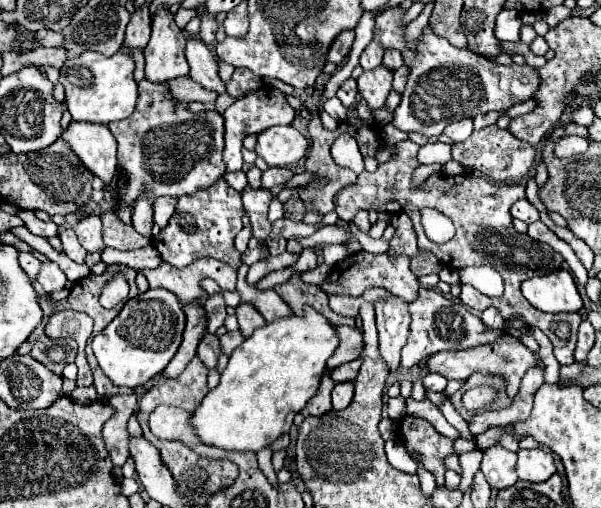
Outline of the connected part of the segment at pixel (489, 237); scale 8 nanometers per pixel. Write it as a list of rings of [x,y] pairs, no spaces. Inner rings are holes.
[[[402,141],[398,143],[398,157],[390,159],[384,165],[378,165],[378,169],[374,173],[360,173],[354,185],[348,185],[346,189],[342,189],[342,219],[344,221],[352,221],[354,215],[358,213],[358,209],[364,211],[386,211],[386,213],[398,213],[404,211],[412,223],[414,223],[414,231],[416,231],[416,239],[418,239],[418,247],[424,251],[434,253],[446,267],[466,267],[466,265],[490,265],[496,267],[496,271],[502,275],[504,279],[504,295],[500,297],[488,297],[478,293],[474,287],[462,287],[460,293],[460,301],[464,305],[468,305],[474,311],[484,311],[488,307],[494,307],[506,321],[512,317],[520,317],[522,323],[526,323],[530,329],[538,327],[554,345],[554,357],[560,365],[570,365],[574,363],[574,345],[577,343],[577,331],[582,321],[582,317],[578,313],[560,313],[560,315],[550,315],[550,313],[542,313],[538,309],[534,309],[522,295],[520,291],[520,283],[536,277],[536,275],[548,275],[554,273],[556,269],[560,269],[562,265],[562,255],[556,253],[550,245],[546,243],[536,243],[532,241],[528,235],[520,235],[516,233],[512,227],[512,215],[510,208],[514,202],[519,200],[521,196],[525,198],[525,188],[523,185],[496,185],[496,183],[488,183],[484,177],[480,175],[460,175],[460,177],[448,177],[442,173],[434,173],[426,179],[424,185],[412,189],[410,187],[410,177],[412,171],[418,167],[418,145],[412,141]],[[350,193],[360,193],[360,195],[350,195]],[[356,201],[356,207],[352,207],[352,203]],[[424,207],[432,207],[438,209],[440,213],[444,213],[448,219],[452,219],[454,227],[456,227],[456,237],[452,237],[452,241],[448,241],[446,245],[438,245],[432,243],[420,223],[420,209]],[[348,209],[356,209],[354,215]],[[552,321],[568,321],[572,327],[572,335],[570,341],[562,341],[558,339],[552,331],[550,331],[550,323]]]

